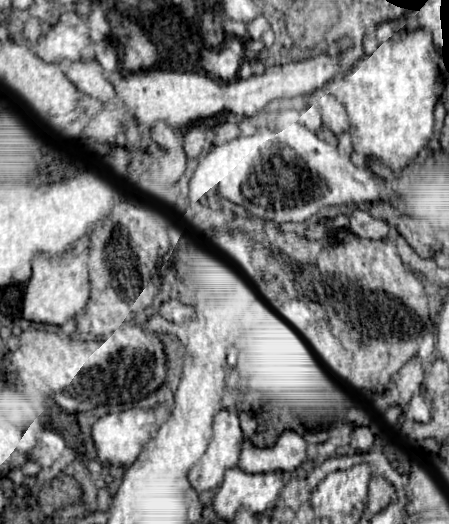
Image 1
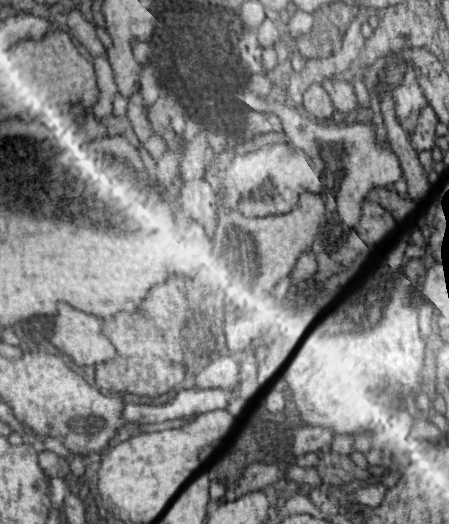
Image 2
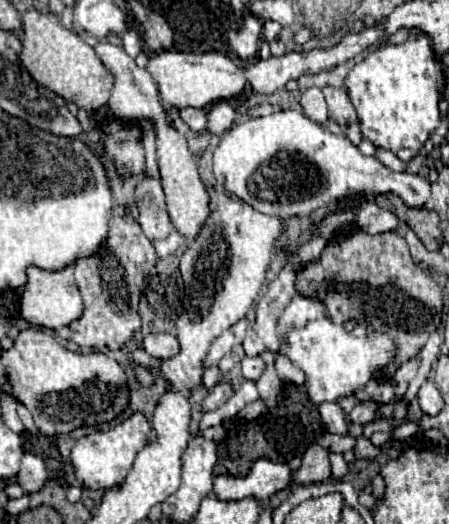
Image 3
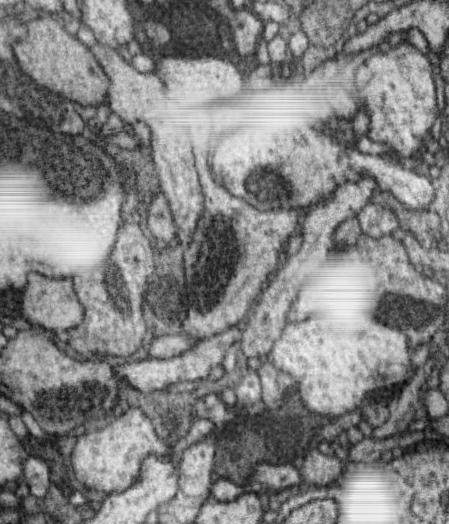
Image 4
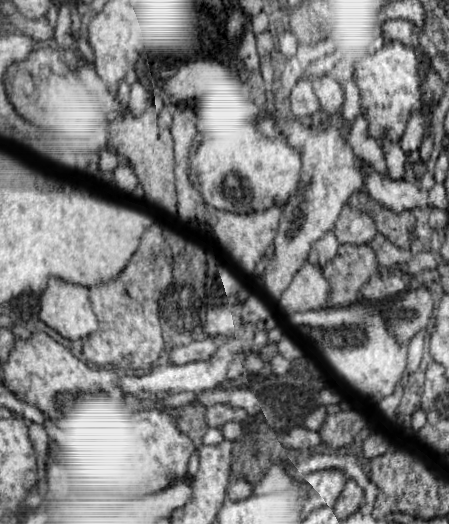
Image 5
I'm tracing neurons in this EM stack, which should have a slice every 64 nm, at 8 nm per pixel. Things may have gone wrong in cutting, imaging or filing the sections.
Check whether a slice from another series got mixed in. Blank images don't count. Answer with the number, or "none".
none

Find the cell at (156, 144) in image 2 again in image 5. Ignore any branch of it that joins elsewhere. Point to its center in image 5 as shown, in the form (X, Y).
(124, 177)

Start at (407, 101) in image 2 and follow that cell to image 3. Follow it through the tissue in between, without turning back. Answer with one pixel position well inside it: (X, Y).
(397, 89)

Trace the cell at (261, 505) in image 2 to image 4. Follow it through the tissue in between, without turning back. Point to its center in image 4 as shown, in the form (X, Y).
(221, 523)

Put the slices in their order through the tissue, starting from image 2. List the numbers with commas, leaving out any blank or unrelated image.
2, 5, 4, 3, 1

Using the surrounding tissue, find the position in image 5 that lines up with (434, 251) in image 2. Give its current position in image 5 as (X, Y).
(447, 284)

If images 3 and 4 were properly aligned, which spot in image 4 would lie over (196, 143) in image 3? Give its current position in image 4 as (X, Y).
(196, 143)

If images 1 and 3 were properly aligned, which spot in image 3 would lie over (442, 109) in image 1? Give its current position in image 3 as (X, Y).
(446, 106)

